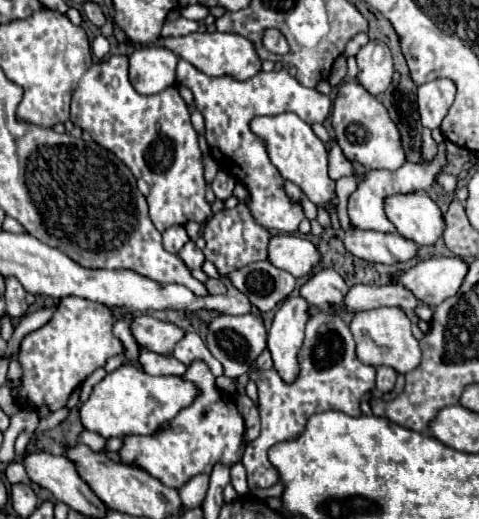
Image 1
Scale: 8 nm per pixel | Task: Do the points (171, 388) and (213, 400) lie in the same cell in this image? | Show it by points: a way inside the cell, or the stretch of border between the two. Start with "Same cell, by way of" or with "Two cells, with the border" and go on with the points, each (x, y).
Two cells, with the border (170, 422), (177, 416), (177, 413), (190, 407), (193, 404), (194, 398), (200, 395), (199, 387), (192, 381), (187, 381), (183, 376)

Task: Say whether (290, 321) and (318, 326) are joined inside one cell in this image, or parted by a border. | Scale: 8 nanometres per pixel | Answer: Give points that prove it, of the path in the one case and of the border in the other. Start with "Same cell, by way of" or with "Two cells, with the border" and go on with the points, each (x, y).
Two cells, with the border (273, 368), (286, 384), (293, 384), (295, 382), (300, 373), (298, 354), (304, 343), (305, 329), (310, 316)

